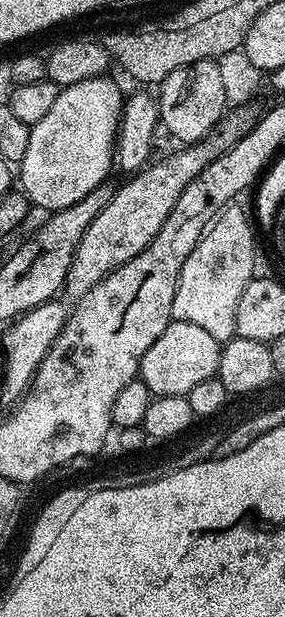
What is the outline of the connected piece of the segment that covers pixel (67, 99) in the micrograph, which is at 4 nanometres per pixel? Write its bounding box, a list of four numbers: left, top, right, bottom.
[17,74,125,213]

